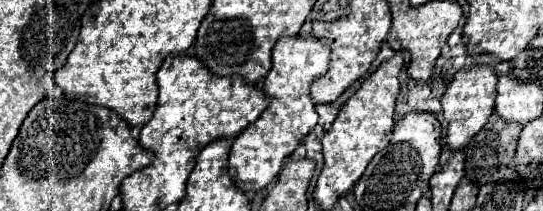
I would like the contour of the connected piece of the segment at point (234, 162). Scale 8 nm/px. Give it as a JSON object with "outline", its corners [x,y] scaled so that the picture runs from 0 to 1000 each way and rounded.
{"outline":[[[540,171],[540,180],[517,180],[506,227],[503,227],[503,313],[495,332],[495,351],[484,379],[484,436],[492,455],[499,455],[499,493],[492,502],[492,521],[473,559],[473,578],[466,578],[466,597],[455,597],[448,616],[448,635],[440,635],[429,664],[425,720],[422,720],[422,834],[429,853],[429,872],[451,910],[451,919],[470,919],[481,910],[488,882],[495,882],[510,825],[517,815],[525,758],[536,739],[536,720],[562,664],[562,645],[580,607],[584,588],[584,531],[580,502],[569,464],[569,408],[584,360],[595,360],[602,341],[606,313],[606,218],[584,199],[584,180],[565,171]]]}

